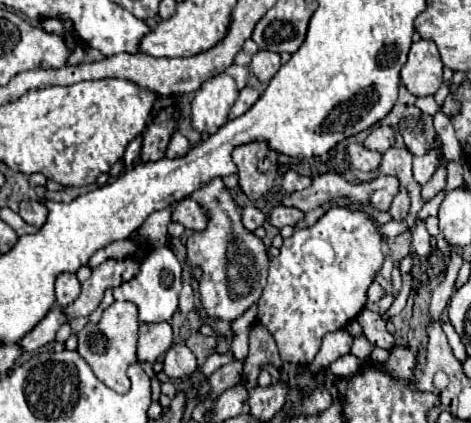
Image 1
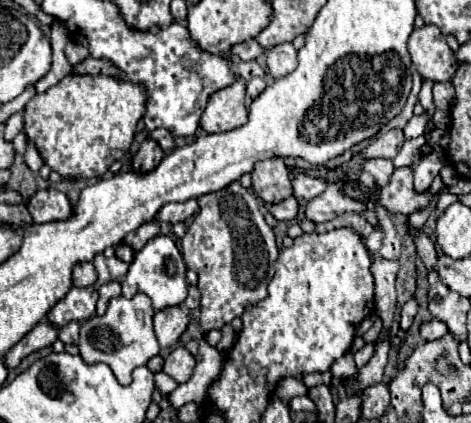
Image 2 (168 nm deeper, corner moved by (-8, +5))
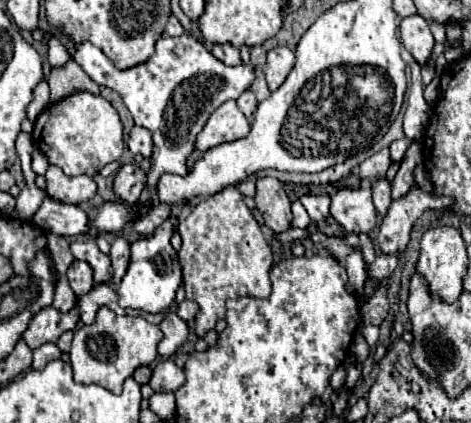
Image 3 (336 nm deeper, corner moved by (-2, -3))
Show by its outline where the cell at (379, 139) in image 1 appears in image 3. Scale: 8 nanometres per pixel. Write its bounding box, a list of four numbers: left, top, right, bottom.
[360,146,392,182]

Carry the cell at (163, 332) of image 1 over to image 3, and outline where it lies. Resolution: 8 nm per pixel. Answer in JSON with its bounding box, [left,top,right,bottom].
[158,312,188,358]

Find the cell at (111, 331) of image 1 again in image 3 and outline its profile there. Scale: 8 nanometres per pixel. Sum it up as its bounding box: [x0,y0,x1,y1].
[70,308,162,394]

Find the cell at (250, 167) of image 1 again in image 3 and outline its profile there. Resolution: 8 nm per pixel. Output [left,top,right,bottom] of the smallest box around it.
[256,176,290,232]

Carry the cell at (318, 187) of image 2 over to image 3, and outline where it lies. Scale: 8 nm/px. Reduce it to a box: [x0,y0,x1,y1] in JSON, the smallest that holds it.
[300,194,330,222]

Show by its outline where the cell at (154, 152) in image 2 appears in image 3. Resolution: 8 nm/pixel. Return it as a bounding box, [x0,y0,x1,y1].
[114,162,146,204]

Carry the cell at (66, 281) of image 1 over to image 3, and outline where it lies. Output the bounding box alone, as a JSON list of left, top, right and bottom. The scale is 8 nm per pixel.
[68,260,94,296]

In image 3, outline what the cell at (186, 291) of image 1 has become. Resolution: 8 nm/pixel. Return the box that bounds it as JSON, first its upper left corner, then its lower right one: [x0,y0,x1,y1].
[178,300,198,320]

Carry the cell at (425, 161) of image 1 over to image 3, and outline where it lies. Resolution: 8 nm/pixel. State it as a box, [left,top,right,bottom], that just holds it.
[378,184,454,254]

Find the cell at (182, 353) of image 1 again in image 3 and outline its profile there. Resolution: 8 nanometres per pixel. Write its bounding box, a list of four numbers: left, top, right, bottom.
[150,360,184,392]

